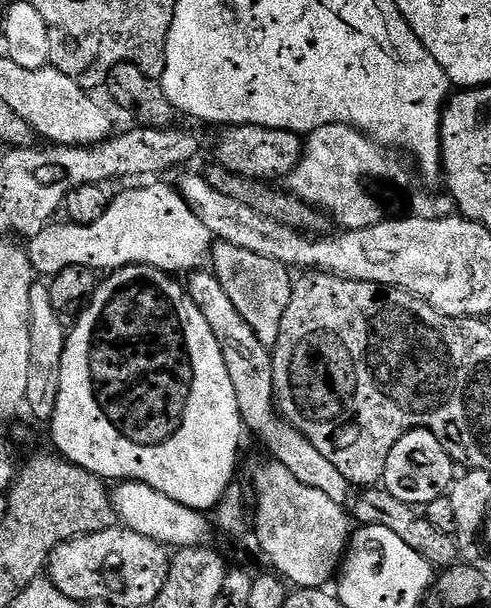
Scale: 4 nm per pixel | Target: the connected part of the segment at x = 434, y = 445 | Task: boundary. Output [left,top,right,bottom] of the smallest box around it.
[384,430,455,508]

